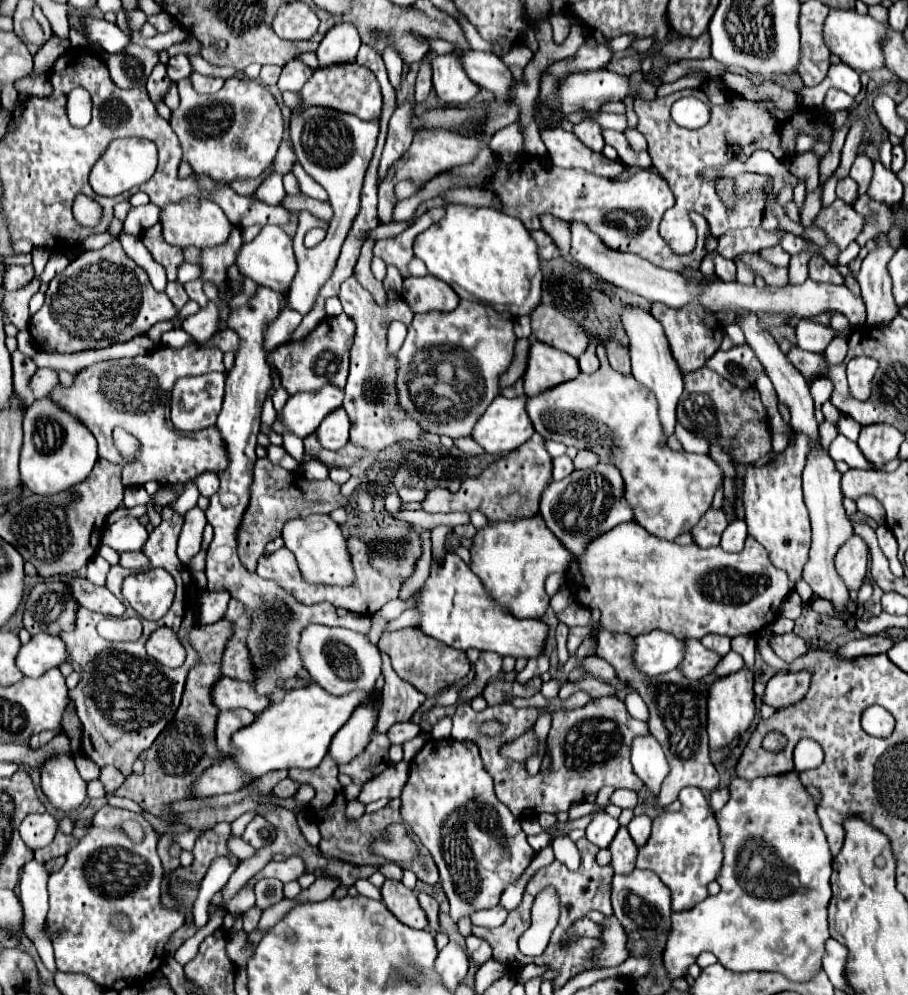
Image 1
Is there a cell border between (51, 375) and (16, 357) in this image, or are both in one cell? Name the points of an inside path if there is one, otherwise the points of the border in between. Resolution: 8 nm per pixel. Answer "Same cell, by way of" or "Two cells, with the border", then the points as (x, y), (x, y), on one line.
Two cells, with the border (36, 399), (30, 387), (30, 381), (31, 378), (37, 373), (38, 368)

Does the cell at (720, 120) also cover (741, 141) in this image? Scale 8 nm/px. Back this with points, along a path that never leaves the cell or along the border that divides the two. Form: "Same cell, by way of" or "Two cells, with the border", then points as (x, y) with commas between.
Same cell, by way of (731, 128)

